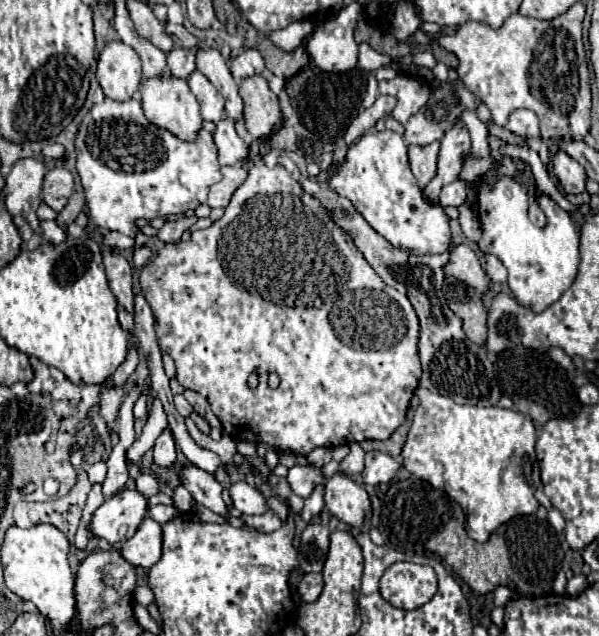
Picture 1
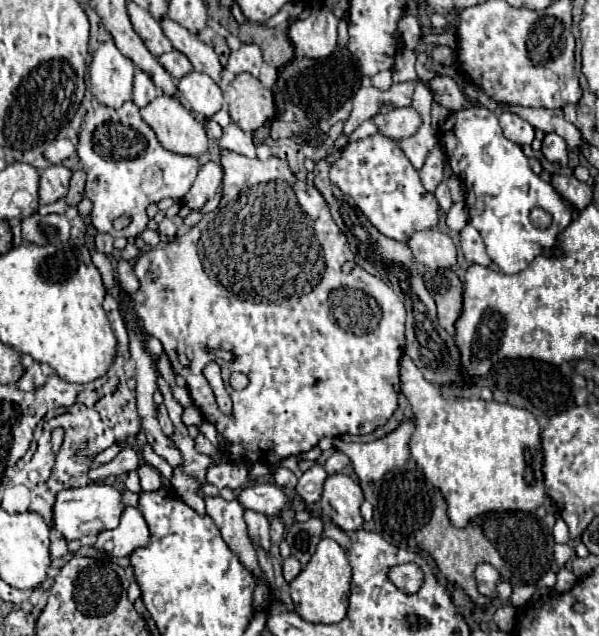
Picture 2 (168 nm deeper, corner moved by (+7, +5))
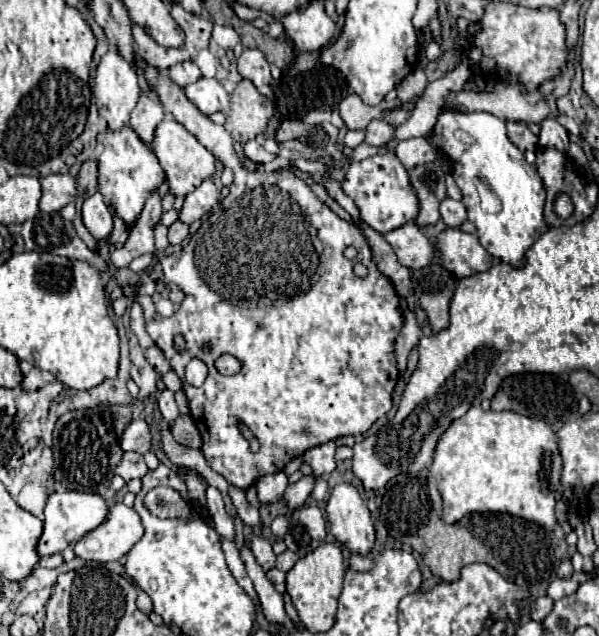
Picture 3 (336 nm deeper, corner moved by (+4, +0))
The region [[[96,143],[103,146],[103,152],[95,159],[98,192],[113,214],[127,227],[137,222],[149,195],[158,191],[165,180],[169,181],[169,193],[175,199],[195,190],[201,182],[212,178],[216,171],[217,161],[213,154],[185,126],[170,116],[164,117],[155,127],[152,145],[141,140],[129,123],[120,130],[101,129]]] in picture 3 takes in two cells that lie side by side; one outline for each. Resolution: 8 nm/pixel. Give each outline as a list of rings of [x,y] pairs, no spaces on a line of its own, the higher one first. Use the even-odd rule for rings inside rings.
[[[170,116],[164,117],[164,120],[155,127],[151,147],[162,169],[165,170],[169,181],[169,193],[174,199],[186,196],[188,192],[200,186],[201,182],[212,178],[216,171],[217,161],[213,154],[189,130],[186,130],[185,126]]]
[[[125,124],[120,130],[101,129],[96,136],[96,143],[103,146],[103,152],[95,159],[98,168],[98,192],[104,202],[113,210],[127,227],[133,226],[139,219],[149,195],[161,188],[167,180],[165,170],[158,162],[152,147],[139,138],[139,134]]]

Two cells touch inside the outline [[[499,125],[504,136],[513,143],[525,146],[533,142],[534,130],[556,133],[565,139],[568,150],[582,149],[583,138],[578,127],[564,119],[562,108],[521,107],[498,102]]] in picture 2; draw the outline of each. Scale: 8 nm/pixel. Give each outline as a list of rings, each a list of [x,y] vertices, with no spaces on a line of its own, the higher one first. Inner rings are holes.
[[[498,102],[498,113],[510,112],[516,113],[534,129],[543,131],[543,133],[556,133],[565,139],[568,150],[579,151],[582,149],[583,138],[578,127],[564,119],[562,108],[545,109],[543,107],[521,107],[520,105]]]
[[[499,113],[499,125],[502,127],[504,136],[517,145],[531,145],[535,138],[534,126],[516,113]]]

